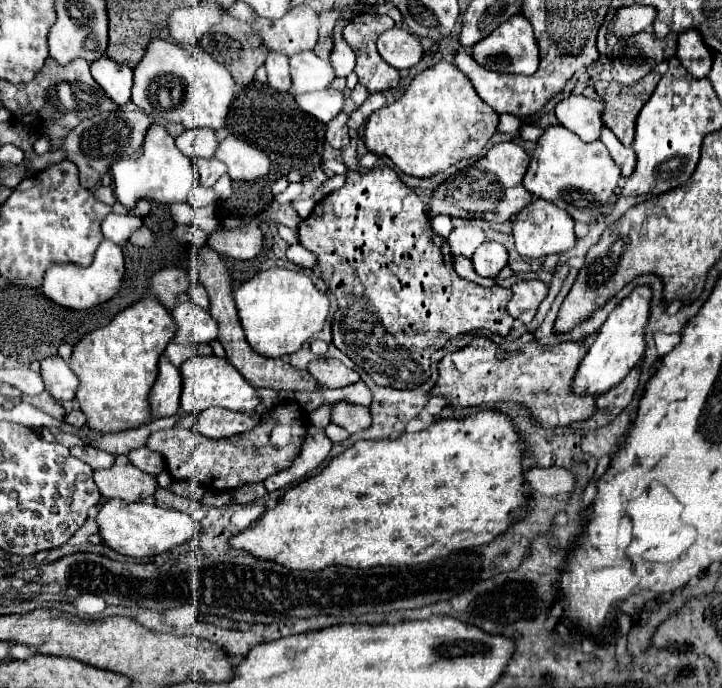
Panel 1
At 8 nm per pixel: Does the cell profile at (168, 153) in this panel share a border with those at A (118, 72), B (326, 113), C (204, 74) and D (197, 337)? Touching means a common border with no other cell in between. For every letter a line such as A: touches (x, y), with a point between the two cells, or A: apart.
A: apart
B: apart
C: touches (159, 122)
D: apart

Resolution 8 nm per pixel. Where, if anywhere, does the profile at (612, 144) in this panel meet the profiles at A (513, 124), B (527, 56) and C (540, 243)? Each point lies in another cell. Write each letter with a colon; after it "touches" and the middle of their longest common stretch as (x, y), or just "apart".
A: apart
B: apart
C: apart

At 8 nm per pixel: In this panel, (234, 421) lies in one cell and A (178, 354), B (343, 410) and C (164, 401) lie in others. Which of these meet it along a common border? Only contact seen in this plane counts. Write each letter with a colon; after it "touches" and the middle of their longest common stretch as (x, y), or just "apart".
A: apart
B: apart
C: apart

